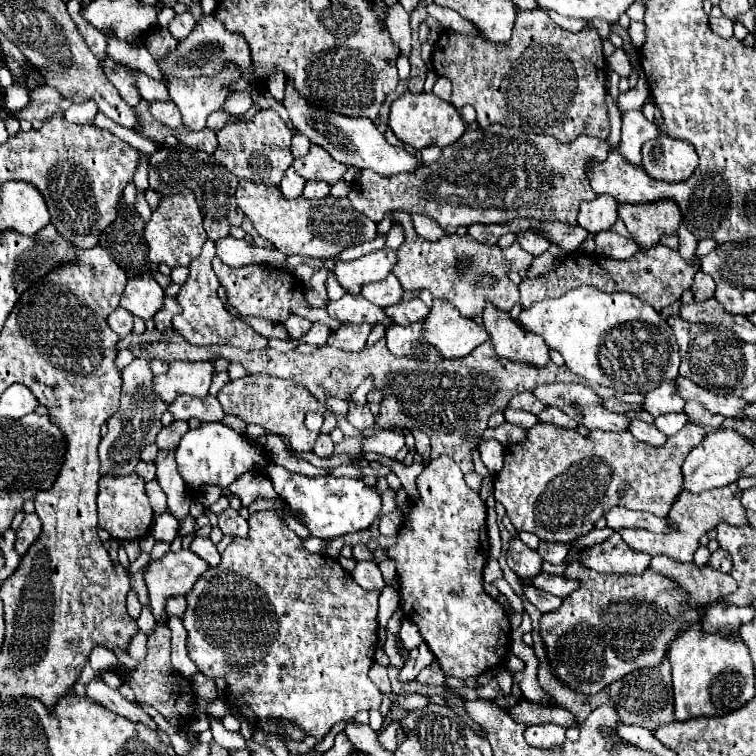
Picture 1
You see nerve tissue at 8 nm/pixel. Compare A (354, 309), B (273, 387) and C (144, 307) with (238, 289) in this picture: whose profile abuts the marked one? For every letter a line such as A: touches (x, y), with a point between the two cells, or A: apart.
A: touches (333, 318)
B: apart
C: apart

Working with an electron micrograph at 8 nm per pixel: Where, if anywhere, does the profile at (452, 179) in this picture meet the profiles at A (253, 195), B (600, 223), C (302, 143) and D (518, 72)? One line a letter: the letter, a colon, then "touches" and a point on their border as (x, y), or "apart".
A: touches (359, 211)
B: touches (579, 206)
C: apart
D: touches (542, 133)

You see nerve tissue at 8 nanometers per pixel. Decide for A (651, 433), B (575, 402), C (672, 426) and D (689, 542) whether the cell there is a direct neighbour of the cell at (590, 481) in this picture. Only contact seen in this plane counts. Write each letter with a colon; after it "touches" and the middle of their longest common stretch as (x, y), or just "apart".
A: touches (646, 441)
B: touches (608, 431)
C: touches (679, 430)
D: touches (673, 503)

